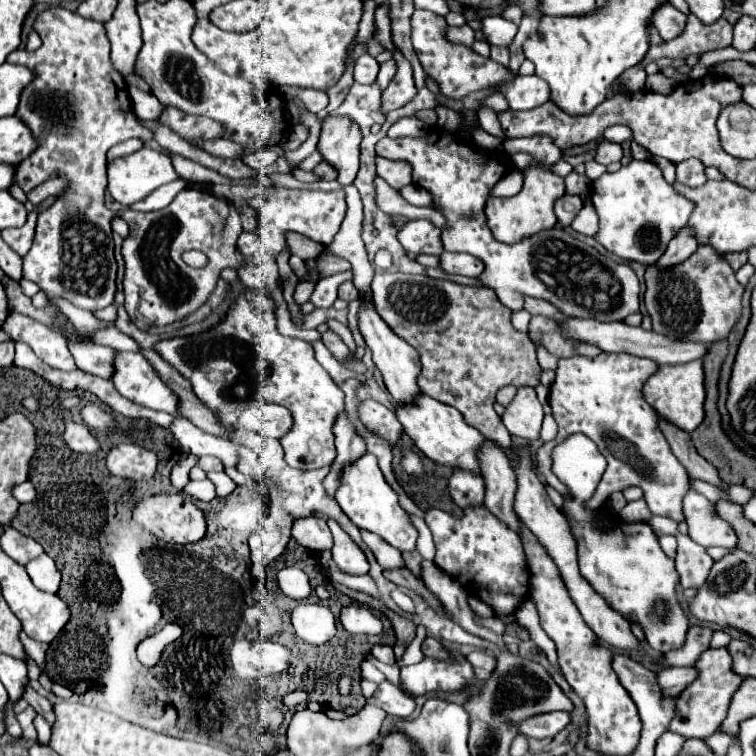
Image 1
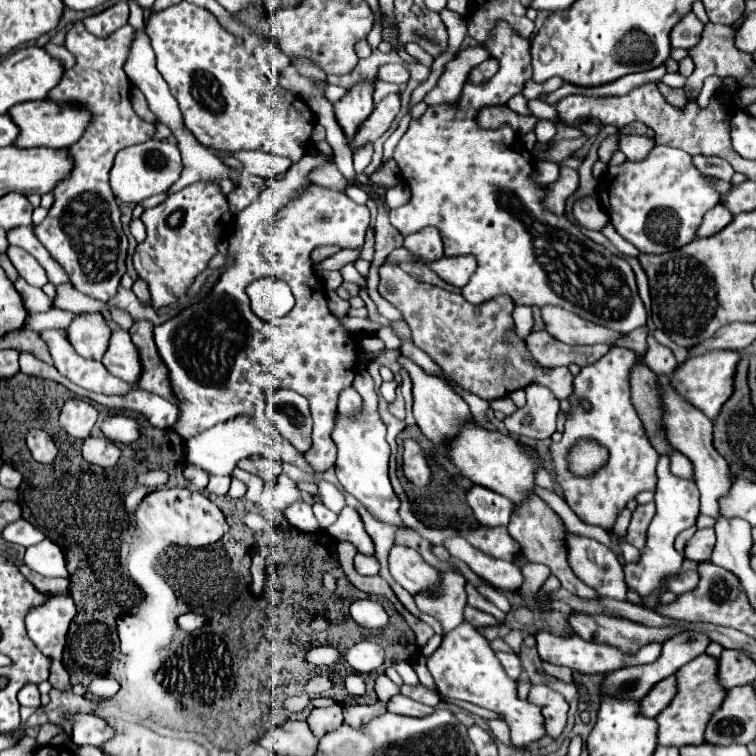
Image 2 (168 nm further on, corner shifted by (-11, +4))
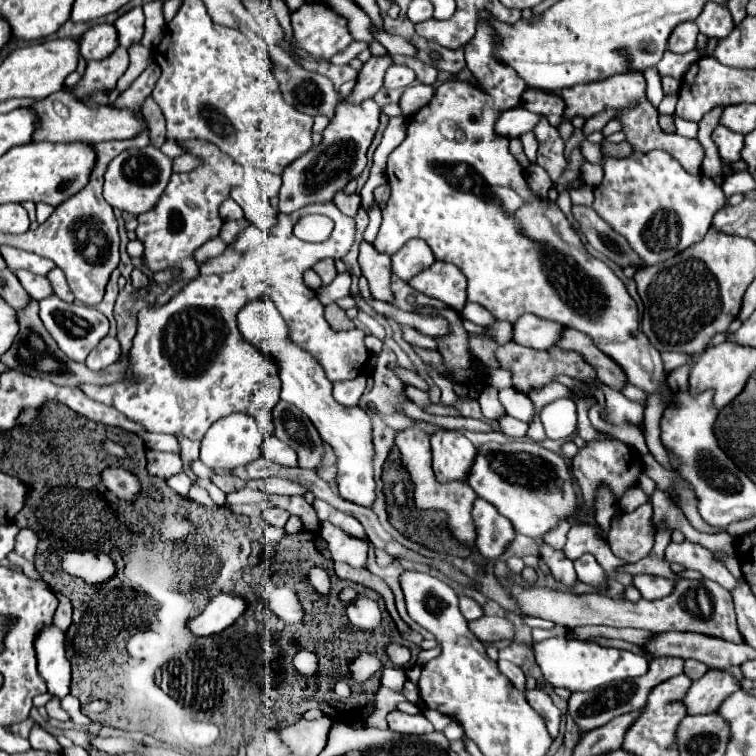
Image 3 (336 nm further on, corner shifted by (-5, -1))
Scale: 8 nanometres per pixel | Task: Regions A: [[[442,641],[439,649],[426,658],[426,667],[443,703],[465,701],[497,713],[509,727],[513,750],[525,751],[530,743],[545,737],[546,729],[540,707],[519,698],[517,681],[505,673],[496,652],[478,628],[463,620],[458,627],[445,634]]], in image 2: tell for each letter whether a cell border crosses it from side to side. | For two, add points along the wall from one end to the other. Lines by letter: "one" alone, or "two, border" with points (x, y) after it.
A: one

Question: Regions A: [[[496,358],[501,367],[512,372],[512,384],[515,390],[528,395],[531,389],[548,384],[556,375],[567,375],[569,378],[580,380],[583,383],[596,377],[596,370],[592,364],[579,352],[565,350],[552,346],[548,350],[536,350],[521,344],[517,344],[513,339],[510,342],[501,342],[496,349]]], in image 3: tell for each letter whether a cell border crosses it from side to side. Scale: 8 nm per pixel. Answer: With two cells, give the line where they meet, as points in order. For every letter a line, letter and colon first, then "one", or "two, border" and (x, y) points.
A: one

